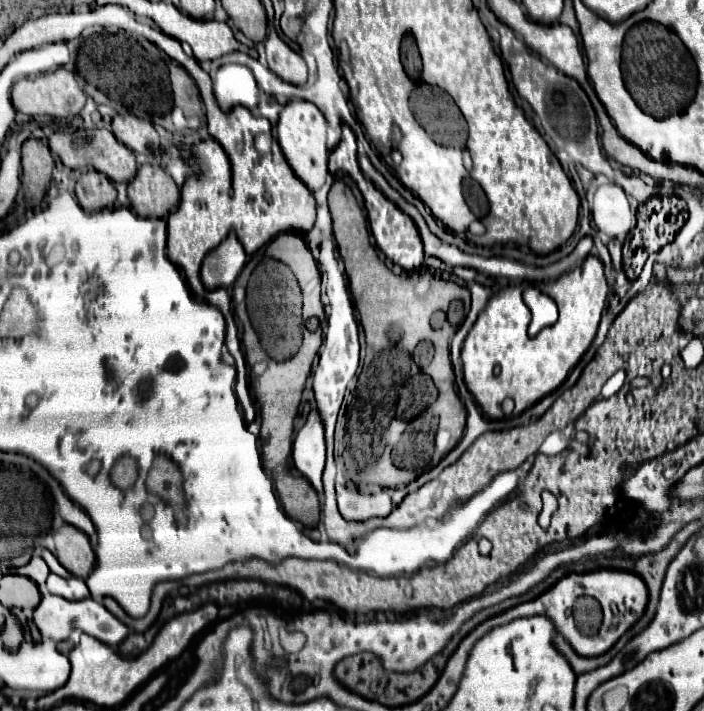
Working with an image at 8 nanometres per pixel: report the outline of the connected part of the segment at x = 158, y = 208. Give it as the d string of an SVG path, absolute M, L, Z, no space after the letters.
M139 166L127 186L131 208L145 218L165 218L179 204L179 186L159 166Z

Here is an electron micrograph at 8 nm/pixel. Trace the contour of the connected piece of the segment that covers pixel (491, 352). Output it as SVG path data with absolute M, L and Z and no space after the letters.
M587 256L583 266L553 282L541 282L541 288L557 302L559 320L553 326L543 328L535 338L529 338L527 332L530 310L523 302L521 286L505 286L491 296L485 314L477 318L473 330L469 330L469 338L465 338L461 348L465 384L489 418L501 418L501 402L505 398L515 400L513 414L517 416L545 394L553 392L567 378L569 370L579 362L597 334L609 294L603 262L597 256Z

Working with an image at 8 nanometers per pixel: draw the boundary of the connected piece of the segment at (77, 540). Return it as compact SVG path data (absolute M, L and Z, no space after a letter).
M63 524L55 530L55 556L57 560L75 576L75 578L87 578L89 572L95 566L95 552L89 544L89 538L85 532L77 530L75 526Z

